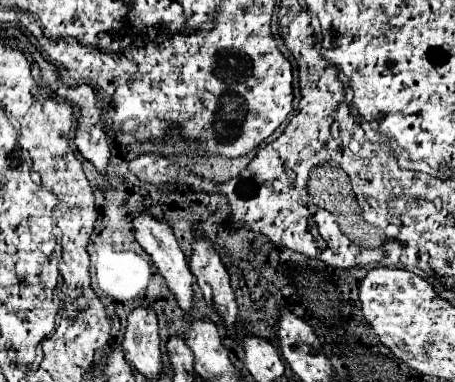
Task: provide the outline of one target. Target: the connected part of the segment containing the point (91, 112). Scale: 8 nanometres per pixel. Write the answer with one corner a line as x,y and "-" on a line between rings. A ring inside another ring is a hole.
59,84
59,94
69,98
79,108
79,128
75,144
85,160
91,160
99,174
107,176
107,164
111,158
111,140
105,130
103,104
95,90
87,84
67,88

